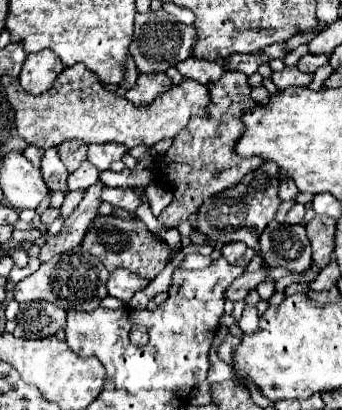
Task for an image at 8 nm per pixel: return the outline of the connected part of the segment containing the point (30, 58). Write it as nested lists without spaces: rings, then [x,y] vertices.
[[[42,50],[42,52],[26,56],[26,62],[22,66],[18,80],[26,92],[42,94],[52,86],[52,82],[62,70],[64,66],[56,58],[56,54],[50,50]]]

